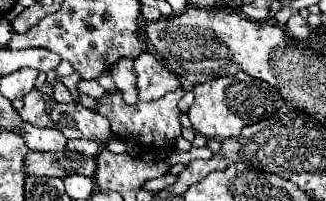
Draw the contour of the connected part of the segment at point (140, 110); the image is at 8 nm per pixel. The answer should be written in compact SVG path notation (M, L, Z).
M178 88L158 100L152 102L136 102L136 104L126 104L122 98L122 92L108 92L108 96L102 96L96 106L96 112L100 112L104 118L110 120L110 130L114 136L120 140L130 140L142 150L150 152L168 152L174 150L176 138L180 136L180 122L178 122L178 100L182 98L184 90Z

